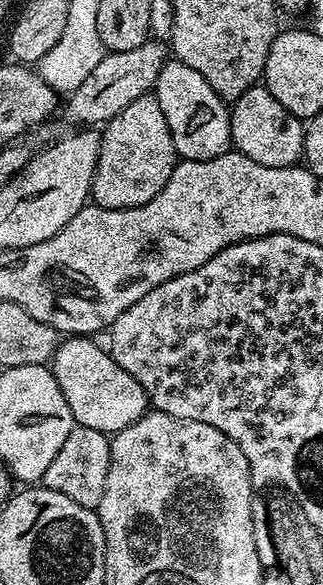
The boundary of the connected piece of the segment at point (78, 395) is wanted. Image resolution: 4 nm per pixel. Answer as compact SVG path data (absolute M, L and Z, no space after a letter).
M65 337L57 345L55 354L52 355L50 369L58 380L58 386L62 388L62 394L66 396L66 402L70 404L70 412L75 425L94 428L98 432L111 436L117 434L122 428L137 422L150 409L148 393L144 391L142 384L138 384L138 380L134 380L134 376L130 376L130 372L126 372L112 359L109 351L105 347L103 350L91 337Z

